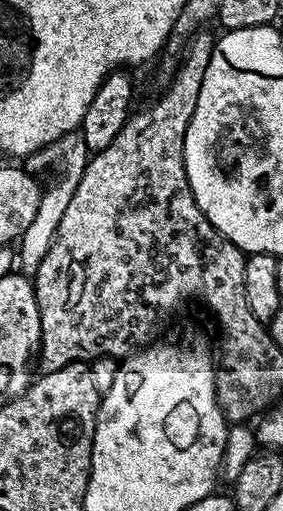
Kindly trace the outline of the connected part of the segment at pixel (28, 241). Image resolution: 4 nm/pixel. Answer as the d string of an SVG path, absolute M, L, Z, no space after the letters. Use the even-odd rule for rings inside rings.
M79 132L63 134L58 140L54 140L48 146L35 150L24 160L24 168L34 175L41 175L42 171L50 168L55 164L56 176L50 184L45 185L41 191L38 211L35 212L34 221L26 228L26 232L19 239L20 254L18 250L18 264L21 271L29 276L34 276L37 272L38 265L42 262L42 257L49 250L52 243L54 232L57 231L58 223L62 220L62 215L66 212L66 207L70 204L70 199L77 191L78 184L81 183L81 177L85 174L88 166L90 151L82 140Z

